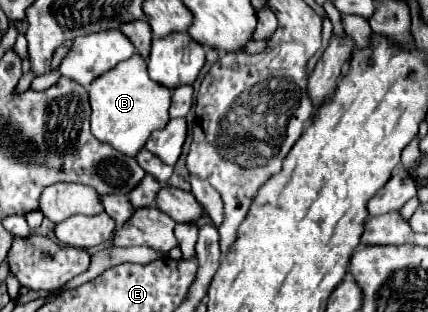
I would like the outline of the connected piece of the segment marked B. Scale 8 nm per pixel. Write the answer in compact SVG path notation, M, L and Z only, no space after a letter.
M134 54L128 60L120 62L116 68L112 68L112 72L104 72L104 76L98 76L90 84L88 96L92 108L92 134L100 142L114 146L126 156L136 156L136 152L146 144L148 136L154 130L164 128L170 120L170 90L150 80L146 72L146 60L140 54Z

